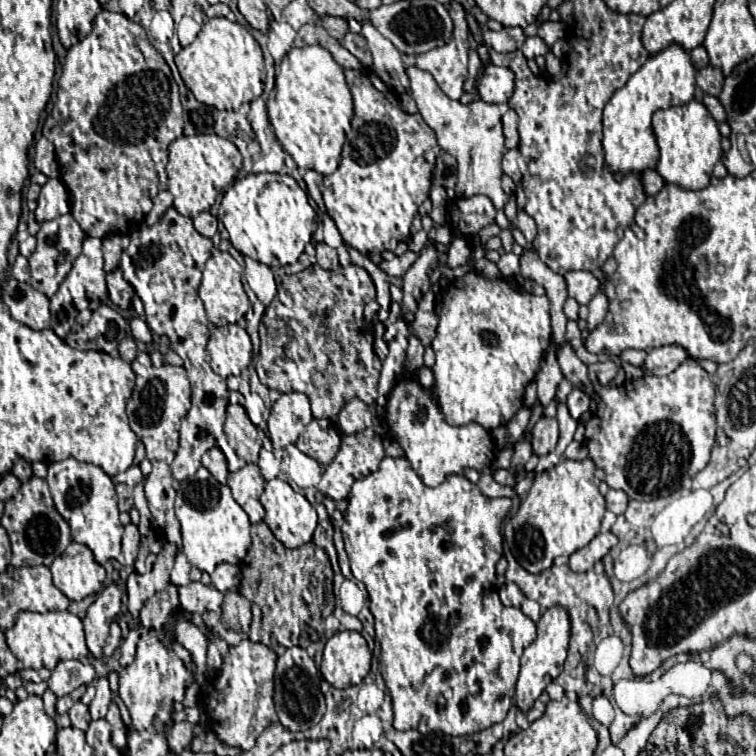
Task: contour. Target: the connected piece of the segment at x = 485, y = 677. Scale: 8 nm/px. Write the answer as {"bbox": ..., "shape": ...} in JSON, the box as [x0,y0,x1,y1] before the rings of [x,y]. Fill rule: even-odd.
{"bbox":[344,456,536,736],"shape":[[[386,456],[380,462],[380,468],[372,472],[366,478],[360,478],[352,486],[352,494],[348,498],[348,508],[344,512],[344,544],[346,552],[352,564],[352,574],[358,582],[364,582],[370,599],[370,612],[374,617],[374,628],[376,628],[376,638],[380,642],[380,670],[390,696],[392,696],[392,706],[394,706],[394,728],[396,730],[420,730],[422,734],[430,732],[444,732],[450,736],[464,736],[464,734],[476,734],[480,730],[490,728],[496,722],[502,722],[512,706],[514,700],[514,686],[520,670],[520,656],[524,646],[534,642],[536,638],[536,624],[520,610],[520,608],[506,608],[498,595],[498,590],[494,586],[496,582],[496,572],[494,566],[502,556],[502,534],[500,534],[500,524],[506,518],[512,502],[510,498],[488,498],[484,496],[476,484],[472,484],[468,478],[450,474],[446,480],[434,488],[428,488],[416,474],[416,470],[410,466],[406,458],[390,458]],[[440,668],[442,676],[446,672],[448,680],[440,680],[438,674],[434,674],[428,682],[426,678]]]}

